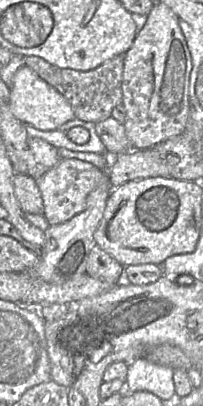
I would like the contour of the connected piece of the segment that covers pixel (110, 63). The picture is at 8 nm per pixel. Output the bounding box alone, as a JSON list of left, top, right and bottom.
[25,53,125,123]

